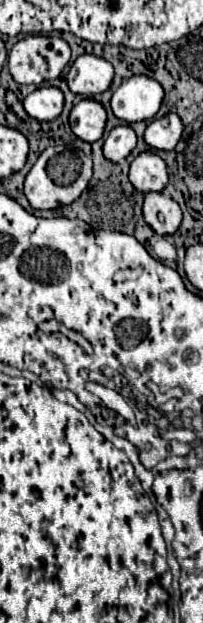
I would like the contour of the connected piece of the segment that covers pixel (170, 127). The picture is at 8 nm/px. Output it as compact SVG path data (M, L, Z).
M165 114L147 124L145 142L155 150L173 150L181 138L183 124L177 114Z

